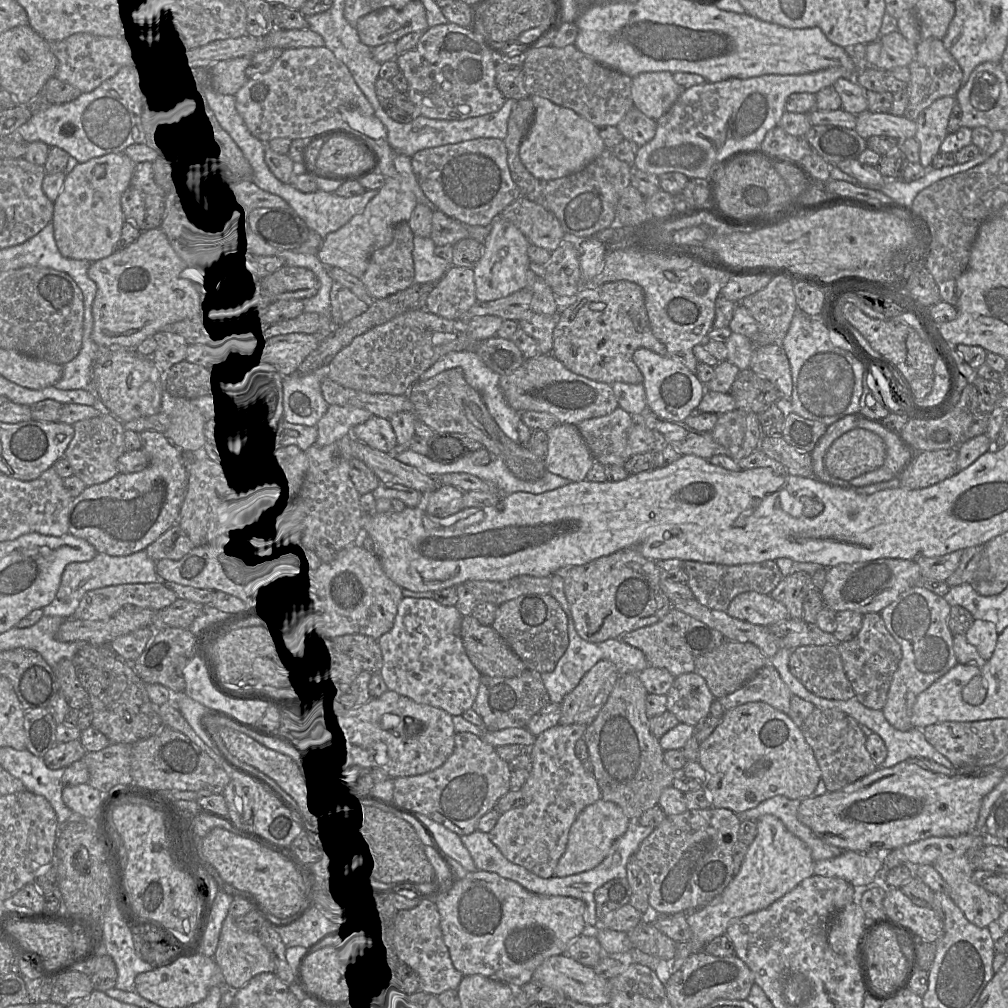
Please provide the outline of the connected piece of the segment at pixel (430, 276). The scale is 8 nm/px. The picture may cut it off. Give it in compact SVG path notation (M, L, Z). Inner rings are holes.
M414 235L413 245L414 283L437 283L451 264L435 254L436 246L430 237Z

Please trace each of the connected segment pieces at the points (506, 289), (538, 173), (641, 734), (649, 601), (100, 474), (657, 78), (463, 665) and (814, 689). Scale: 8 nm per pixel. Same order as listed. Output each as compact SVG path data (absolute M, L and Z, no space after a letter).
M501 216L488 227L488 235L482 243L482 255L473 268L476 298L489 302L507 297L527 285L527 271L531 261L528 256L529 242L524 234Z
M530 95L535 107L533 123L523 139L519 156L526 169L537 179L554 180L584 169L589 163L599 157L606 146L599 135L599 128L575 111L559 106L550 100L537 95Z
M637 674L619 675L606 703L583 734L601 798L618 805L629 820L638 820L645 811L658 805L662 791L672 786L676 777L676 772L664 762L664 751L659 740L650 731L645 707L647 695L648 692Z
M625 548L563 573L574 627L585 641L600 643L659 622L672 608L660 587L662 571L636 548Z
M102 411L96 417L74 423L74 436L69 443L64 457L70 463L73 474L86 486L104 483L119 473L118 459L125 453L123 423L112 414Z
M668 71L644 72L632 78L633 106L655 121L663 116L681 94Z
M403 597L398 605L393 627L378 639L383 657L380 673L387 688L417 703L441 708L451 716L462 715L471 709L482 674L466 654L461 638L462 618L456 606L444 606L430 598Z
M836 645L800 646L793 651L802 663L800 681L809 692L829 700L855 697Z

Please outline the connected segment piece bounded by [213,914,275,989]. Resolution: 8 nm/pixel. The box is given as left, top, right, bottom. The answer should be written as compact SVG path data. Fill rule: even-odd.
M229 914L223 921L218 946L213 957L223 973L227 987L240 989L254 976L275 971L274 962L259 935L239 929L235 918Z

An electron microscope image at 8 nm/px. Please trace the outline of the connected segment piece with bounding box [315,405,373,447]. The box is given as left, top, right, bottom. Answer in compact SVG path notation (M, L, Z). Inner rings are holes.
M329 406L326 413L316 424L318 438L315 446L325 447L348 436L352 428L371 418L368 410L352 406Z

